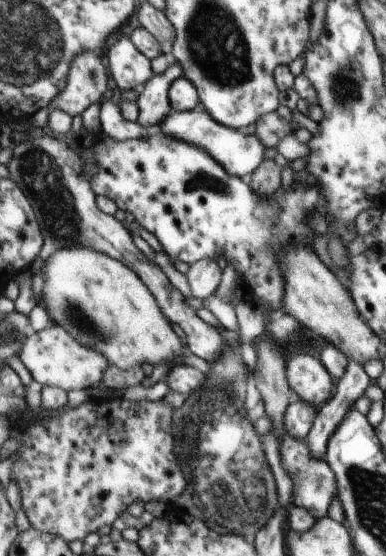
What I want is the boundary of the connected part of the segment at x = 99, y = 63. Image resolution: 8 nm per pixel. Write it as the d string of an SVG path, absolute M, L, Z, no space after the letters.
M94 50L80 52L70 62L70 73L66 88L54 98L51 107L67 114L84 114L92 104L101 104L110 82L105 55Z

